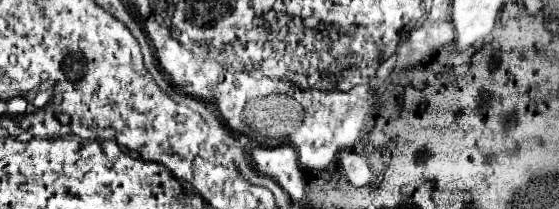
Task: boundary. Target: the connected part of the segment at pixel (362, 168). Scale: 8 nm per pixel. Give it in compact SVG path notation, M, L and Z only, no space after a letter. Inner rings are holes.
M344 150L344 152L340 154L338 166L340 166L340 170L346 174L346 180L348 180L352 186L356 186L356 188L366 186L366 184L372 180L370 164L368 164L368 160L366 160L362 154Z

